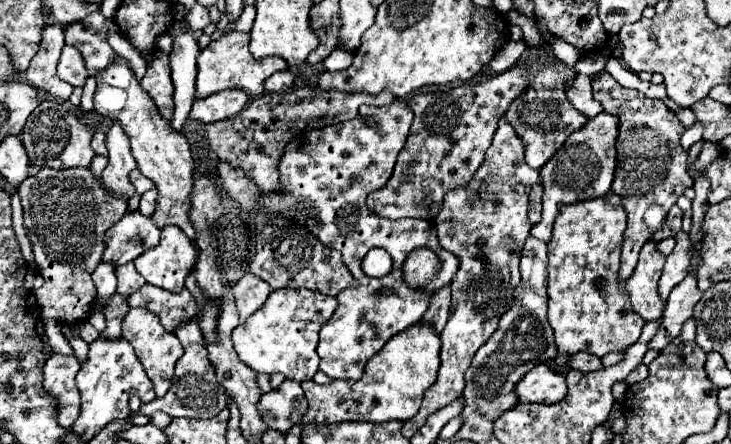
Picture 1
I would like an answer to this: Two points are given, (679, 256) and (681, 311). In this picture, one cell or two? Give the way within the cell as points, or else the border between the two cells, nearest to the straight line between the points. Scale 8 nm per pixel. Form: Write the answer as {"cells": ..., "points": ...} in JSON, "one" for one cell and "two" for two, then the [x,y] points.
{"cells":"two","points":[[666,300],[669,298],[669,295],[671,294],[673,287],[676,287],[690,272]]}

